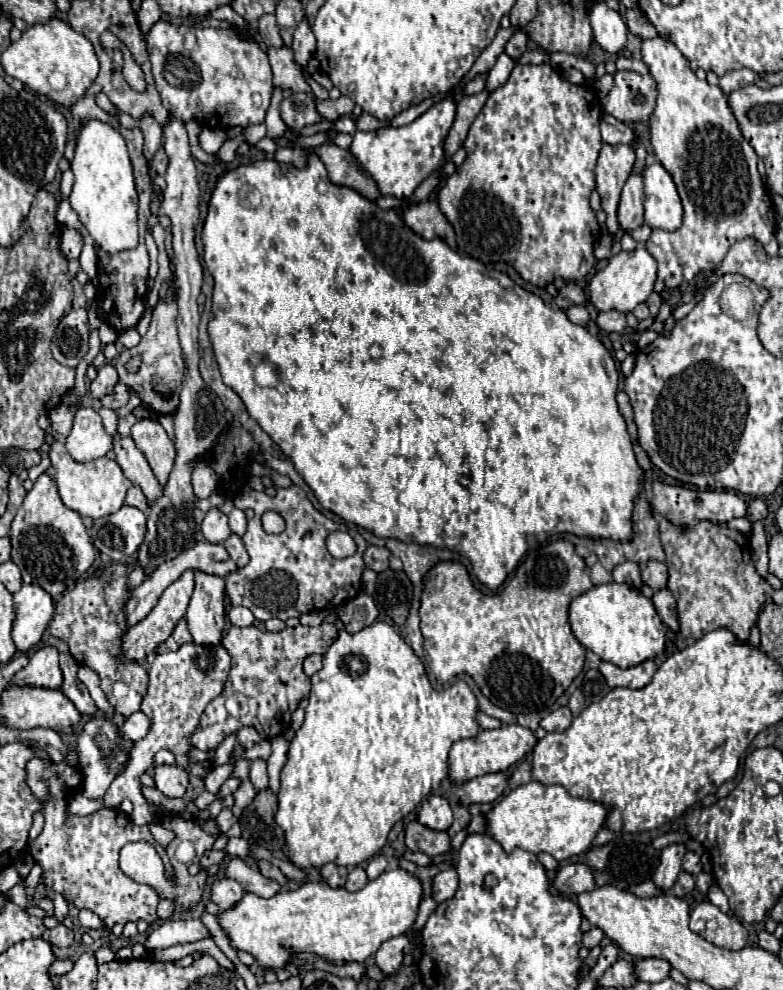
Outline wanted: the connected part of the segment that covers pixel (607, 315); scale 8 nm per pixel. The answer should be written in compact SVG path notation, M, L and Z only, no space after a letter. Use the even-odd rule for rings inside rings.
M600 311L596 315L596 325L608 333L612 333L612 331L620 333L626 327L626 315L620 311Z

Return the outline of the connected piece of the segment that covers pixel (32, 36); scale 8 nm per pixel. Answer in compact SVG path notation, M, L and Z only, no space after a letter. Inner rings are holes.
M58 17L28 27L22 33L22 39L2 53L2 67L6 75L22 81L32 91L46 95L62 107L72 107L82 99L98 75L98 59L92 43Z

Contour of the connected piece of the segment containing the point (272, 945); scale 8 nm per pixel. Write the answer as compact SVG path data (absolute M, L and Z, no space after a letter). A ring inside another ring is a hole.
M388 869L378 879L368 881L360 891L346 891L344 887L332 889L326 883L304 883L296 891L278 891L278 895L270 899L262 899L254 893L246 893L234 907L218 913L218 925L230 941L232 949L250 953L262 969L282 969L286 963L294 961L296 953L312 953L320 959L328 961L330 965L344 965L344 963L364 963L372 957L378 947L396 935L404 935L410 931L418 905L422 899L422 885L416 877L412 877L404 869Z

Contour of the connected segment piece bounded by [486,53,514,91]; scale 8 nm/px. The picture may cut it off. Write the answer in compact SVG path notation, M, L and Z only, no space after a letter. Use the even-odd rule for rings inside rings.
M502 53L498 57L498 61L494 63L494 67L488 71L488 79L486 79L486 91L494 91L498 89L502 83L506 83L506 79L510 77L510 71L514 69L514 61Z

